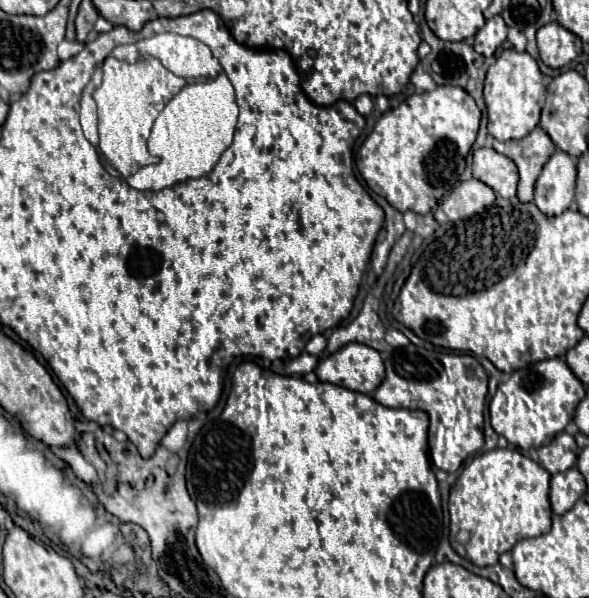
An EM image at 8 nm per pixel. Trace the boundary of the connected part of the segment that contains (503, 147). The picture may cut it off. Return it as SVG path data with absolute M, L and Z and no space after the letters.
M537 125L527 137L517 141L493 139L493 149L515 161L519 169L519 201L527 203L533 199L533 185L541 173L545 161L553 155L555 145L551 137Z

